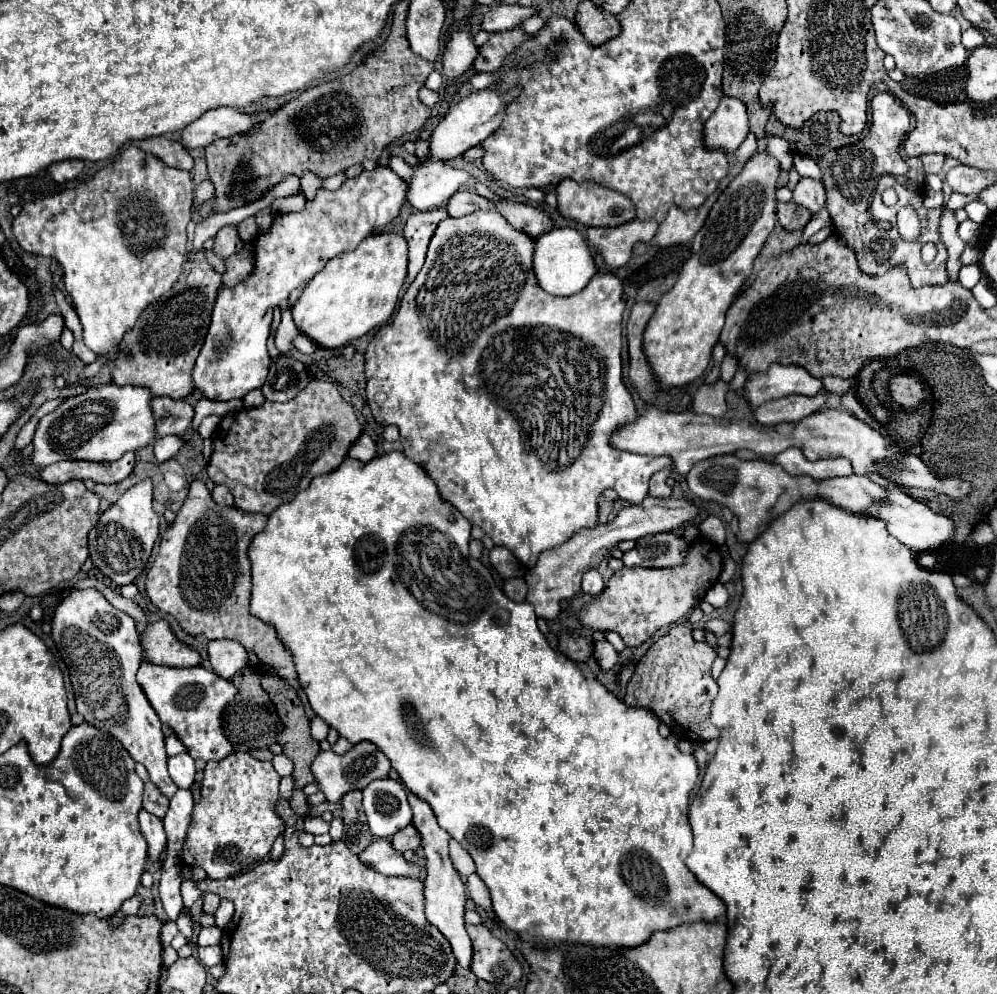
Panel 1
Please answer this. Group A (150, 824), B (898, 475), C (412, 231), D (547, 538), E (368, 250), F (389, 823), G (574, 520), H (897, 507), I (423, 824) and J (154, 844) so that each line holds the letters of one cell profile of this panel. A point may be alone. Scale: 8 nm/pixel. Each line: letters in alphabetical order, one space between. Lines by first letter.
A J
B
C
D G
E
F
H
I

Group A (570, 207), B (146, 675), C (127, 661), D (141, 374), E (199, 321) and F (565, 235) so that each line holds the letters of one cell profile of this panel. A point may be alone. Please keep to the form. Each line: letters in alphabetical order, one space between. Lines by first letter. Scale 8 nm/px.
A
B
C
D E
F

